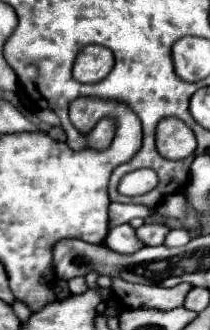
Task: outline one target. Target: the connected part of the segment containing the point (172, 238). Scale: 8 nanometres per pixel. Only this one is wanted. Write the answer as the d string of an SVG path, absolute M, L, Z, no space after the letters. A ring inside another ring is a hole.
M173 229L173 231L167 233L163 245L165 245L165 247L179 247L179 245L185 245L189 239L191 239L191 237L189 237L189 233L187 233L185 229Z

